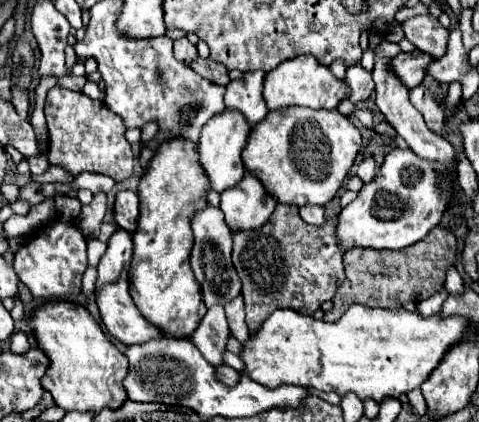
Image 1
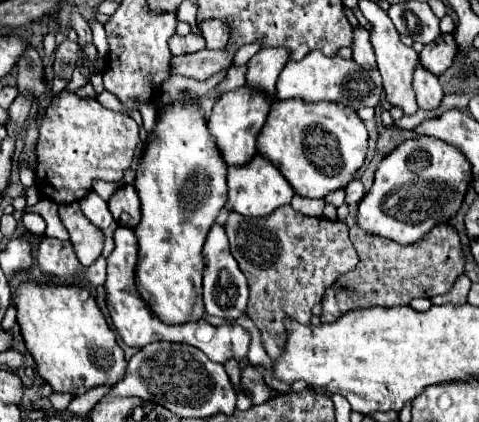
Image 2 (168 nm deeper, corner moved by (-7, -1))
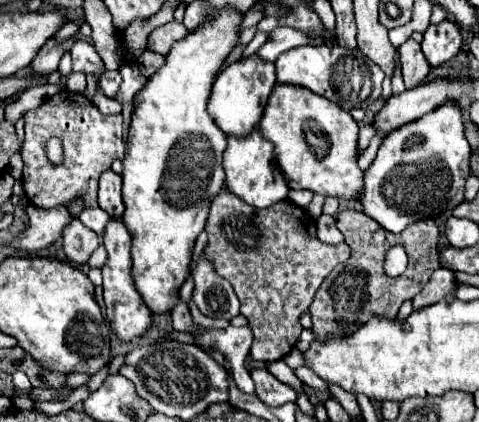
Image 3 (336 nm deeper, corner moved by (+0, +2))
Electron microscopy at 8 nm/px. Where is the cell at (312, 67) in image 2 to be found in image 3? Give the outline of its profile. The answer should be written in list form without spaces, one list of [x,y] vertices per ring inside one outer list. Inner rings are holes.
[[[306,45],[282,53],[276,59],[276,77],[278,83],[292,83],[322,95],[344,111],[354,107],[366,109],[370,103],[380,99],[382,85],[376,79],[376,69],[370,67],[370,61],[358,49],[344,49],[340,45]]]

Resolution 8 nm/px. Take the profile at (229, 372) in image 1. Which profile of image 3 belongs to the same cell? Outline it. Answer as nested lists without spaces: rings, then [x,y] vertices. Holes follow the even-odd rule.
[[[254,369],[250,375],[256,383],[256,395],[266,405],[284,405],[298,399],[298,393],[290,385],[278,381],[268,369]]]

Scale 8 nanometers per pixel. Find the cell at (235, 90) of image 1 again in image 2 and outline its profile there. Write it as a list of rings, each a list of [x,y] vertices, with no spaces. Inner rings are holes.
[[[265,48],[257,52],[247,64],[247,82],[245,86],[263,92],[265,96],[275,96],[275,82],[279,72],[287,62],[287,50],[279,48]]]

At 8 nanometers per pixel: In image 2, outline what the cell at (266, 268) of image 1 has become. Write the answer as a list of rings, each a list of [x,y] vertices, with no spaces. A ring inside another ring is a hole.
[[[287,204],[263,220],[247,220],[231,212],[225,232],[233,258],[249,282],[249,304],[245,314],[259,328],[263,348],[269,358],[275,360],[283,346],[283,320],[291,316],[307,324],[311,320],[311,308],[323,300],[327,288],[357,266],[359,258],[349,240],[349,228],[339,220],[333,222],[299,214]]]

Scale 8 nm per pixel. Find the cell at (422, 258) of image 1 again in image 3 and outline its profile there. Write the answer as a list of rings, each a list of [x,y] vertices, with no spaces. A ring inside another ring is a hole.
[[[344,209],[336,215],[336,227],[340,229],[340,233],[344,235],[344,241],[346,245],[352,249],[350,253],[350,259],[342,265],[338,265],[326,279],[324,283],[320,285],[320,289],[316,291],[316,297],[310,305],[310,317],[312,317],[312,331],[316,335],[316,341],[326,341],[328,337],[348,337],[350,333],[354,333],[360,325],[364,325],[372,315],[378,315],[378,317],[388,317],[388,319],[394,319],[398,315],[398,309],[404,301],[408,299],[414,299],[422,287],[428,283],[430,275],[440,269],[440,263],[438,263],[438,227],[432,219],[420,219],[412,225],[408,225],[402,233],[394,235],[394,233],[388,233],[386,229],[382,229],[380,225],[376,225],[374,219],[370,219],[368,215],[364,215],[362,211],[356,211],[356,209]],[[392,245],[402,245],[408,253],[408,269],[400,275],[400,277],[386,277],[384,275],[384,253],[388,251],[388,247]]]

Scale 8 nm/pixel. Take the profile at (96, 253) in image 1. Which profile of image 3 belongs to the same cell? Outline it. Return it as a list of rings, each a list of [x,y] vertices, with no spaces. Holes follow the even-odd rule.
[[[78,217],[64,229],[64,253],[72,263],[86,263],[94,249],[100,245],[100,239],[94,231],[84,227]]]

